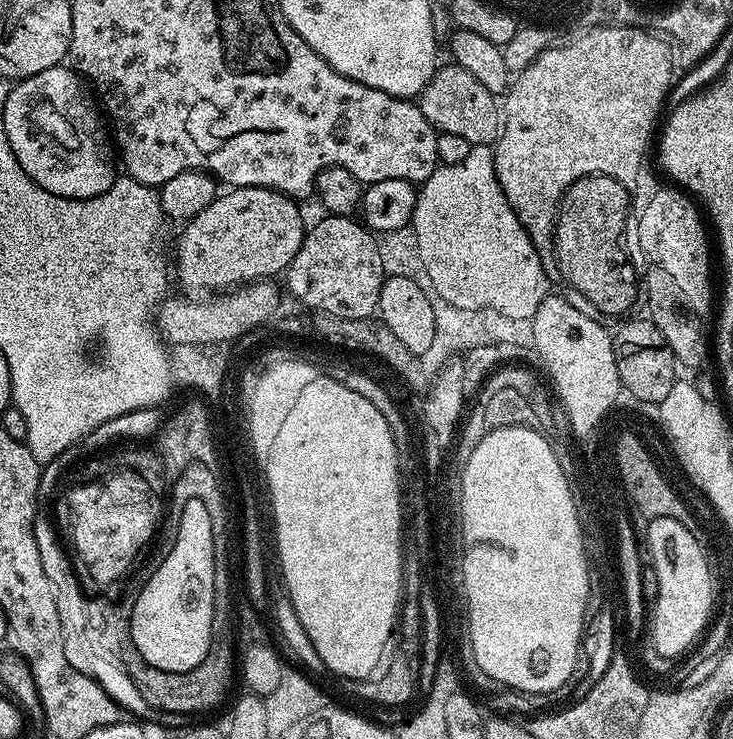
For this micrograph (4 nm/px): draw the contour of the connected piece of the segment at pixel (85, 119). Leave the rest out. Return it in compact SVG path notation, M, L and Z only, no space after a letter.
M57 66L42 70L42 74L34 74L13 83L6 98L6 106L2 109L6 138L22 170L26 170L26 174L30 174L32 181L42 186L42 190L50 190L50 194L64 196L68 200L89 200L98 194L109 192L110 186L118 180L117 161L108 160L105 164L100 161L100 120L96 117L97 105L91 95L88 97L84 93L83 87L85 88L85 85L81 77L71 67Z

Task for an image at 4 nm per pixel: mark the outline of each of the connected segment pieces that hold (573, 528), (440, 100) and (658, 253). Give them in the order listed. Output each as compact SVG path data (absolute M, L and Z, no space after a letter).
M505 424L487 432L478 446L463 461L464 473L458 476L461 484L460 520L463 536L463 560L461 570L464 572L464 592L467 600L467 620L469 638L472 641L474 658L486 676L494 679L505 689L517 688L520 692L556 692L572 676L576 668L576 659L582 656L582 637L584 626L581 621L581 609L584 605L585 575L583 532L580 529L574 498L570 486L559 466L557 449L553 448L549 437L543 431L523 428L521 424Z
M455 62L448 63L448 66L441 65L430 82L424 87L417 104L425 115L426 120L430 122L433 128L439 132L461 135L465 140L474 144L493 145L499 139L500 129L502 127L502 110L497 95L488 91L486 86L479 82L478 78L470 74L468 70L458 67Z
M645 166L638 170L634 195L631 197L630 216L633 221L636 219L636 244L648 255L647 263L661 268L665 276L669 276L682 290L688 308L694 310L696 316L707 318L714 312L712 256L708 253L708 236L704 233L705 221L701 209L679 187L667 188L660 184L650 168Z

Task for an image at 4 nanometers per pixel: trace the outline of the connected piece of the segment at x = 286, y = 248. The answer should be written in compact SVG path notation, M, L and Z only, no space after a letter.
M232 188L225 192L228 193L217 195L210 206L183 225L184 233L176 244L176 276L188 288L228 290L265 278L276 278L292 263L304 241L306 223L296 205L299 203L293 197L284 196L272 188Z

